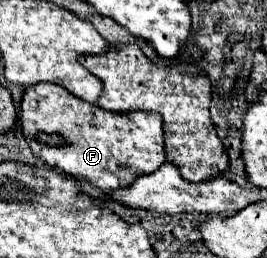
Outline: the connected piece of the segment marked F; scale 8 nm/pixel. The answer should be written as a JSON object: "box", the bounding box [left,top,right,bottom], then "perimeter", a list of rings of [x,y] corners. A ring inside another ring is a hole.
{"box":[22,83,166,193],"perimeter":[[[40,83],[26,89],[22,97],[22,135],[26,143],[30,145],[32,153],[40,157],[46,165],[58,167],[64,175],[70,177],[82,177],[90,181],[94,187],[102,189],[104,193],[112,193],[116,189],[124,189],[136,181],[140,175],[148,175],[150,171],[156,171],[166,161],[166,149],[164,149],[164,135],[162,135],[162,117],[152,111],[128,111],[128,113],[114,113],[106,111],[94,103],[88,103],[84,99],[74,97],[64,87],[54,83]],[[38,135],[60,135],[64,139],[64,145],[48,145],[38,141]]]}

